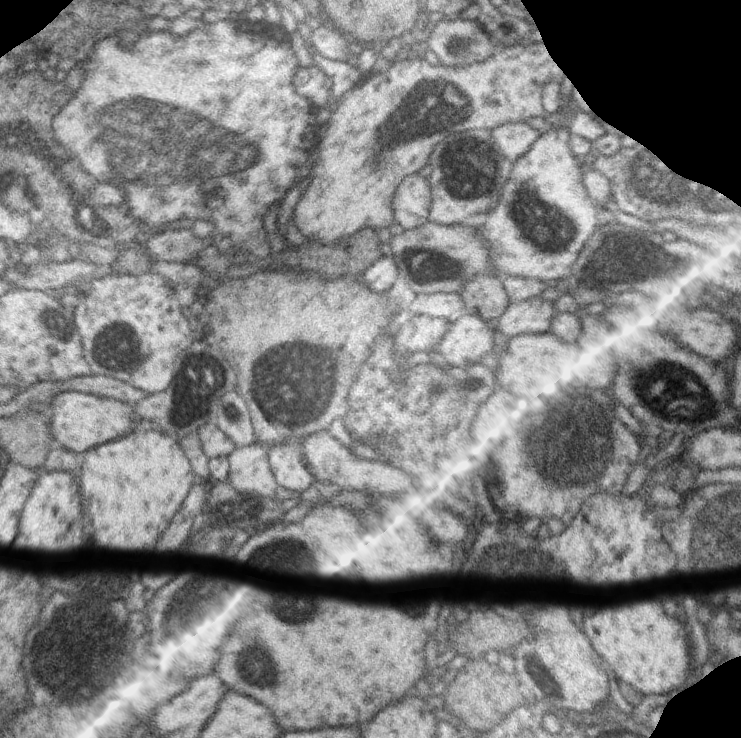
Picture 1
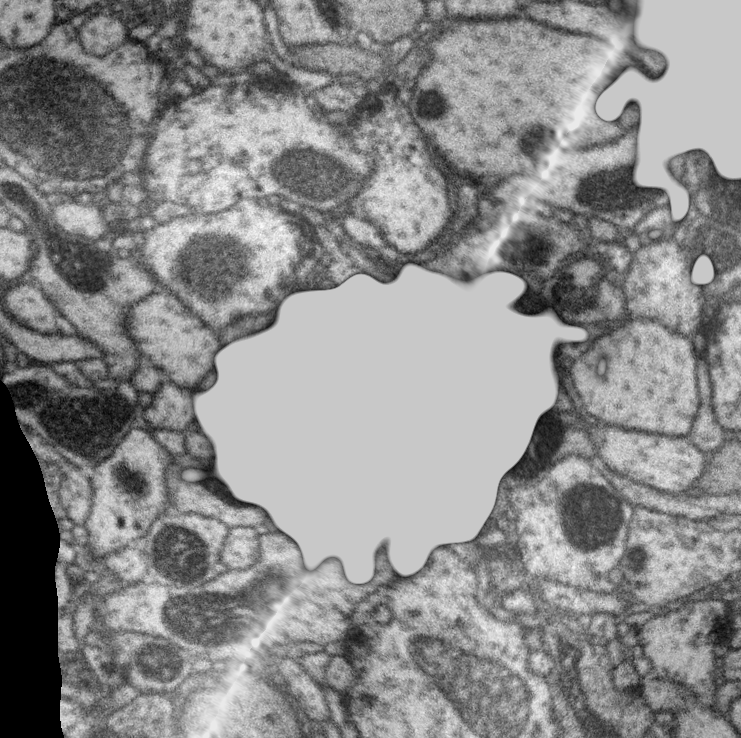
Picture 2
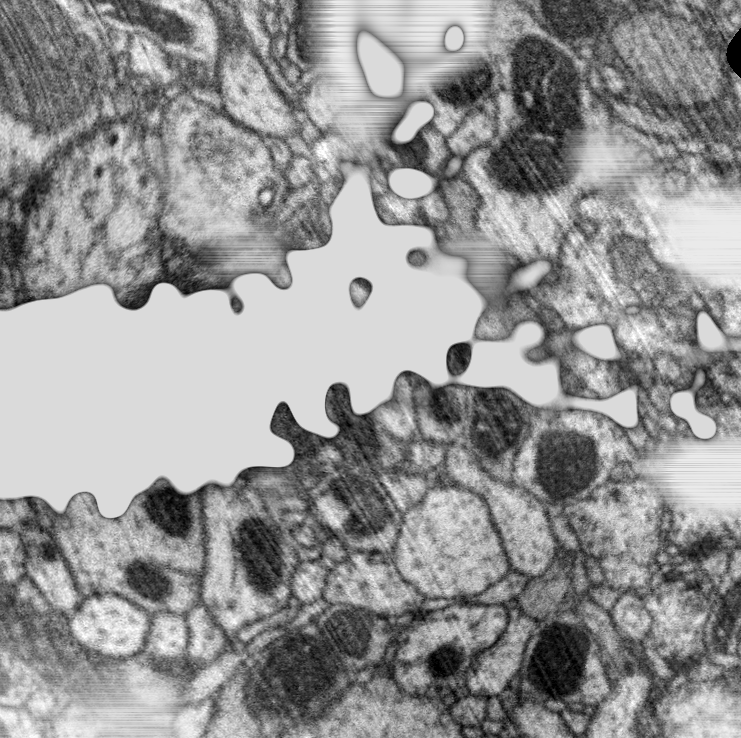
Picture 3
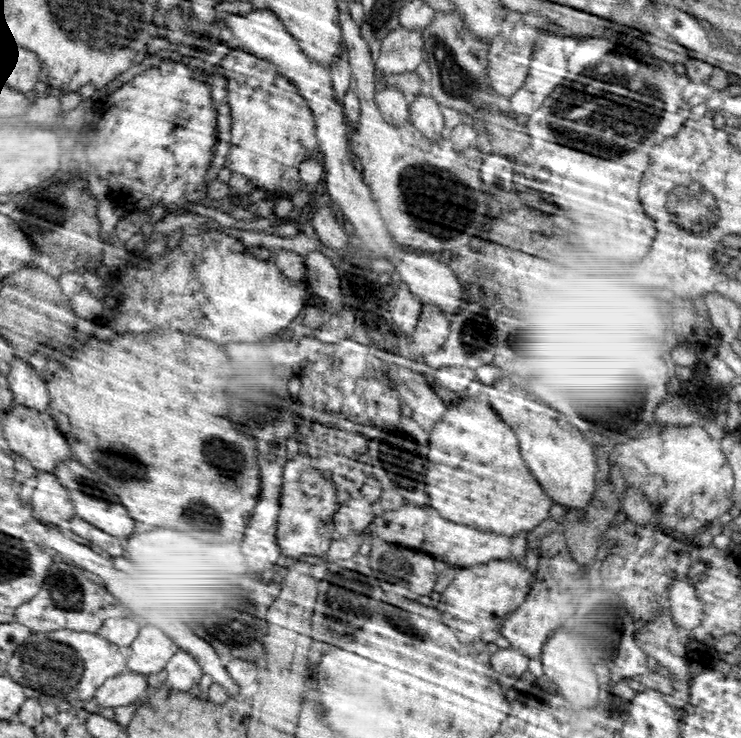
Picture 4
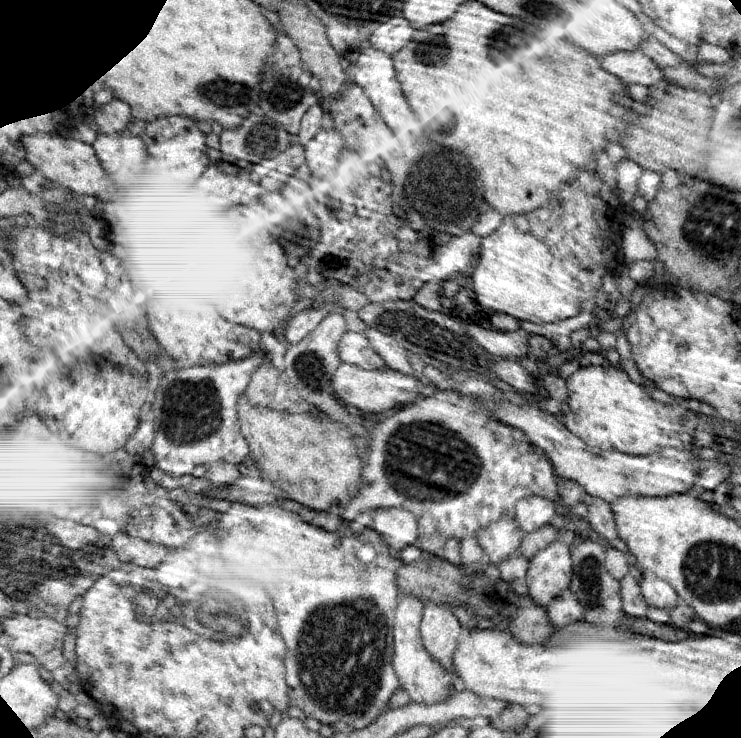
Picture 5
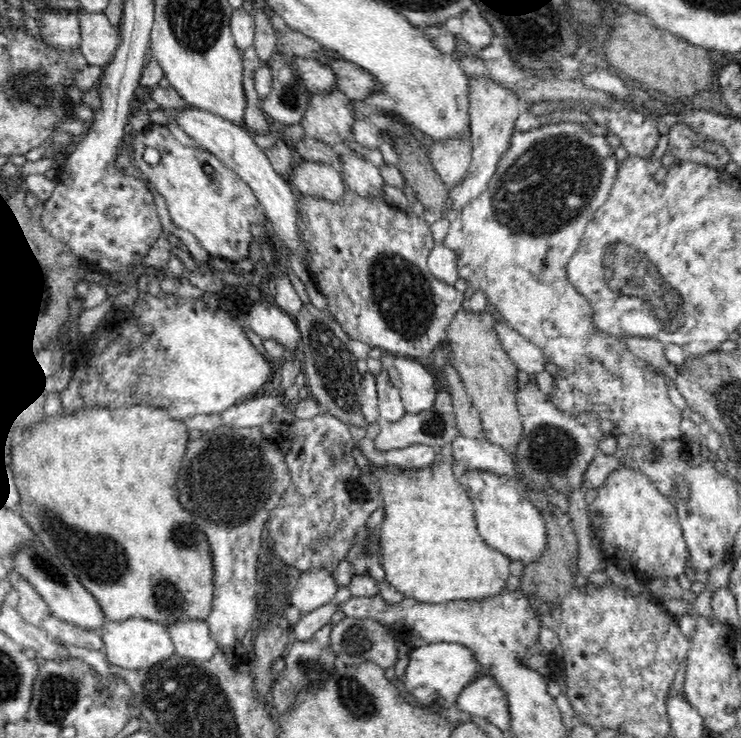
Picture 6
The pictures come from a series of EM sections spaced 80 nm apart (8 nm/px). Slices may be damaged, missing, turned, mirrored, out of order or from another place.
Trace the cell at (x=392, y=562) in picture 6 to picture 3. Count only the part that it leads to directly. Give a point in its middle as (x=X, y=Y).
(x=447, y=549)

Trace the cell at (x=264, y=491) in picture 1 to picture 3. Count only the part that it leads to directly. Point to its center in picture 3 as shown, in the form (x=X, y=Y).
(x=393, y=407)

